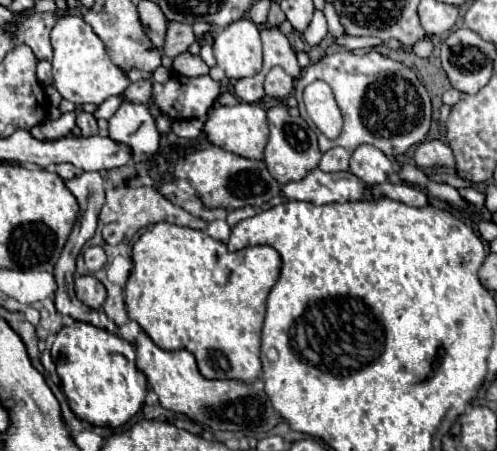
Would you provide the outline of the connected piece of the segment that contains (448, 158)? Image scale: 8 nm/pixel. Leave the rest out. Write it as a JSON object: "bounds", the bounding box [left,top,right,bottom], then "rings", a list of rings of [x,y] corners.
{"bounds":[415,141,455,171],"rings":[[[423,141],[417,151],[415,151],[415,163],[421,169],[427,167],[445,167],[455,171],[455,159],[453,153],[449,149],[449,145],[445,145],[443,141]]]}

